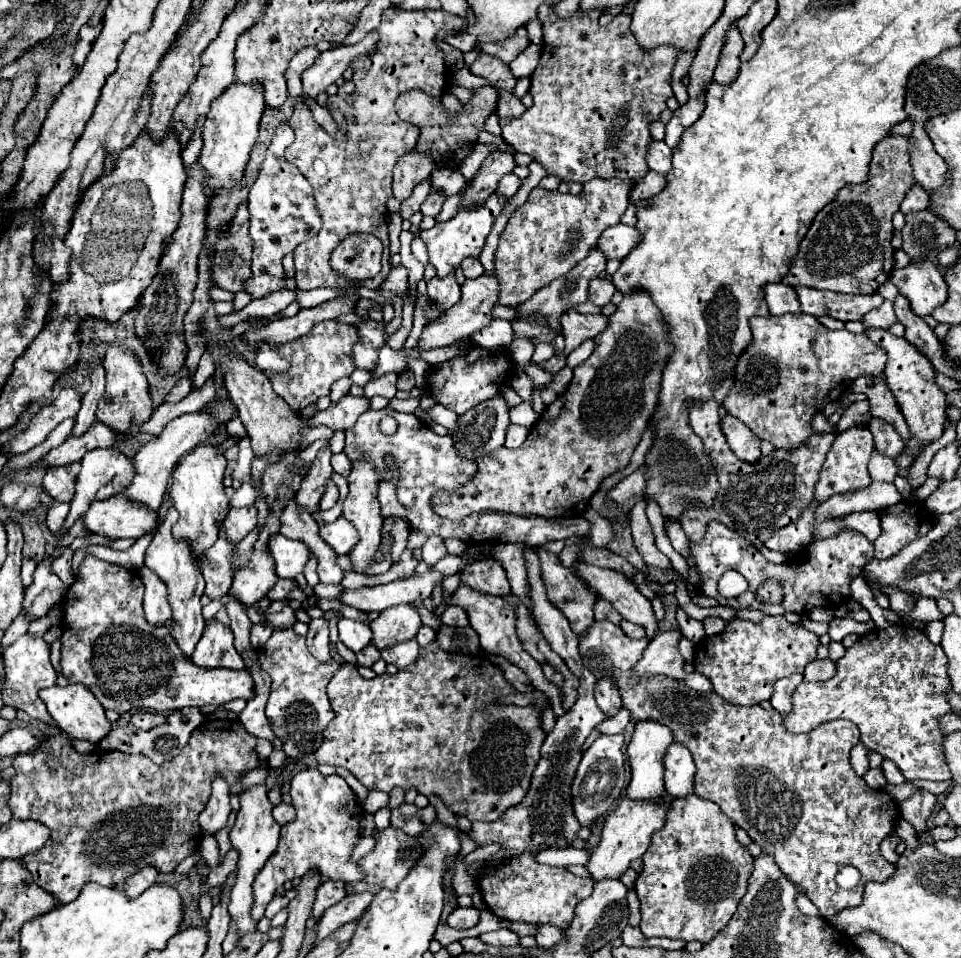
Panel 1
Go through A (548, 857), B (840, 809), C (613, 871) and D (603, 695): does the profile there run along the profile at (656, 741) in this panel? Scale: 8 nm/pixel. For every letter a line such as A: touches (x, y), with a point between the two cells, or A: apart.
A: apart
B: touches (658, 723)
C: touches (645, 800)
D: apart

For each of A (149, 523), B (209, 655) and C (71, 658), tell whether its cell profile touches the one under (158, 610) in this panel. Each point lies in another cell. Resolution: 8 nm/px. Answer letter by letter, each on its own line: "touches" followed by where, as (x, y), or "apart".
A: apart
B: apart
C: touches (142, 606)

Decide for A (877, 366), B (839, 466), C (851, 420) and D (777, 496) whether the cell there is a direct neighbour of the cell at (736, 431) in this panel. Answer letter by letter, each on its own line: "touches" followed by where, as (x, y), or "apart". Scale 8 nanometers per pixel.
A: touches (745, 424)
B: apart
C: apart
D: touches (730, 446)

